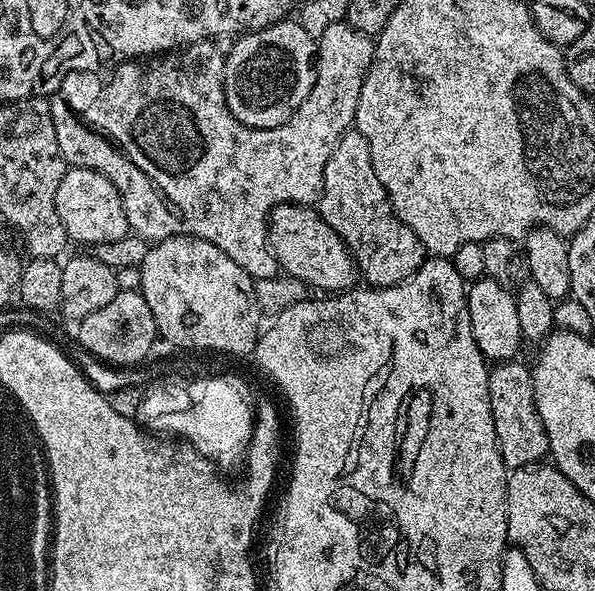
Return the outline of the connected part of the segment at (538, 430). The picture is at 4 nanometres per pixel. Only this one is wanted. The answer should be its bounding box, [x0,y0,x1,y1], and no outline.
[488,361,549,469]

